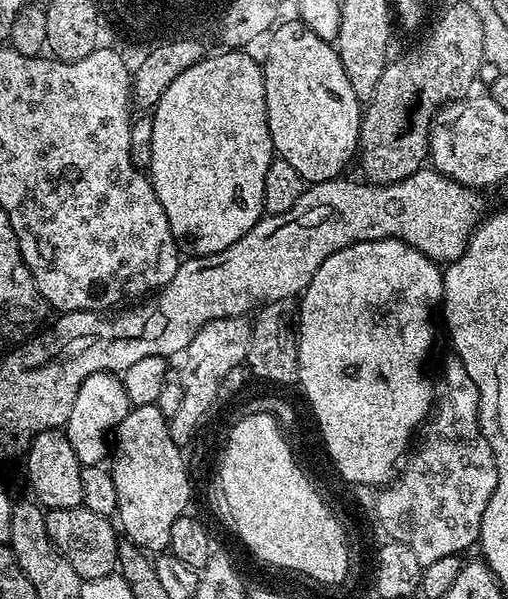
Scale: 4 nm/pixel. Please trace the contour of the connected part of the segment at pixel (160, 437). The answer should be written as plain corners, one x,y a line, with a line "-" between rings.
157,403
130,408
128,417
124,417
124,421
120,421
120,425
114,430
112,458
108,466
112,481
116,481
116,523
121,534
147,553
165,552
170,546
172,525
176,525
178,518
189,508
186,506
190,503
192,480
183,449
178,447
176,441
172,441
170,420
160,411

